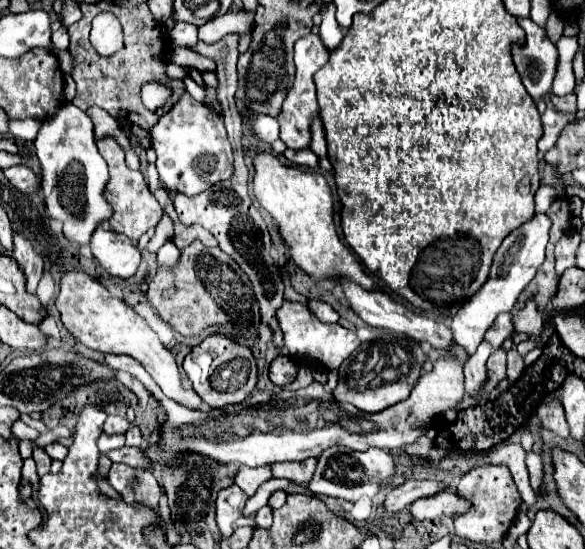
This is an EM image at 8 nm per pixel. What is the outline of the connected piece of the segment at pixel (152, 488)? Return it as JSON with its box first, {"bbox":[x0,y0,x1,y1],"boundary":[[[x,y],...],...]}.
{"bbox":[108,463,162,507],"boundary":[[[114,463],[110,467],[108,481],[126,501],[142,501],[156,507],[162,495],[162,487],[150,471],[134,469],[124,463]]]}

